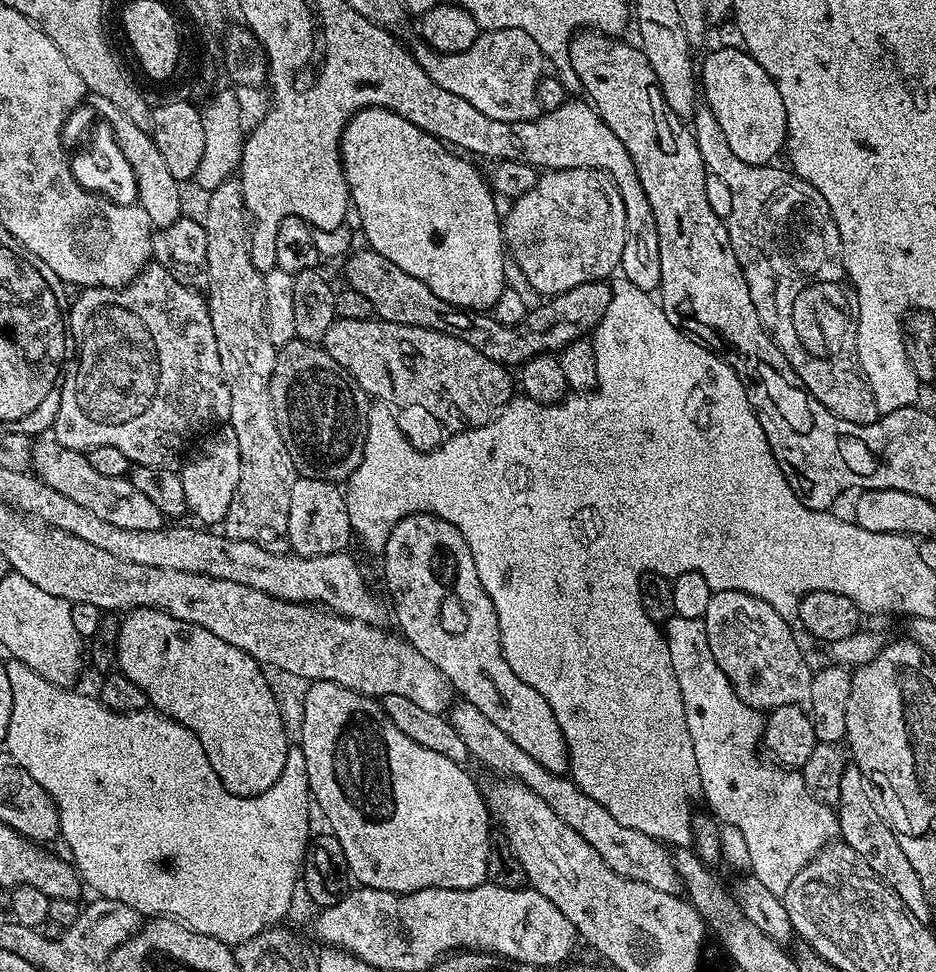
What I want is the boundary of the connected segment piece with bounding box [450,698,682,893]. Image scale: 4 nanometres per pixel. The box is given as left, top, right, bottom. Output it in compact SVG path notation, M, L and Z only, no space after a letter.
M457 699L450 709L450 719L454 730L462 734L462 742L466 742L466 750L473 761L476 759L485 764L490 771L496 772L492 774L497 777L517 780L534 790L534 794L538 794L542 802L549 804L554 814L558 814L558 818L566 822L566 826L582 834L582 838L586 838L586 842L590 842L590 846L598 850L602 862L606 862L606 866L610 866L614 874L646 882L646 886L654 886L654 890L675 893L681 891L680 875L676 873L672 852L664 849L658 841L651 840L653 837L649 833L622 826L622 822L615 820L597 800L587 796L567 775L551 772L546 770L546 766L542 766L542 762L534 762L534 758L530 758L530 754L526 754L526 750L522 750L518 742L510 742L510 738L502 734L502 730L498 730L498 726L494 726L494 722L490 722L490 718L486 718L486 714L482 714L482 710L478 710L478 706L474 706L469 700Z

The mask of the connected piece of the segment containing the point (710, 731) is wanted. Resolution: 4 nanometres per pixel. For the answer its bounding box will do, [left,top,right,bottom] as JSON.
[662,614,840,897]

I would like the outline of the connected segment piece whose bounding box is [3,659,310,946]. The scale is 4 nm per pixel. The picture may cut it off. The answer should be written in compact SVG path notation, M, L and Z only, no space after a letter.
M9 659L3 665L6 670L6 678L10 678L12 687L12 705L10 706L10 726L6 750L46 790L52 795L52 801L60 812L60 836L68 843L72 851L71 863L76 865L76 871L80 873L81 881L93 888L97 897L113 900L114 902L126 902L126 906L134 906L141 917L170 916L173 920L193 928L198 934L206 934L210 938L218 938L223 944L235 946L245 944L250 938L254 938L260 932L279 925L280 920L292 908L292 899L298 892L298 881L302 876L302 865L306 859L310 835L308 836L308 800L310 804L310 789L308 775L306 774L306 754L302 754L302 746L296 742L289 747L288 761L274 786L257 796L247 797L246 802L241 797L230 794L226 786L214 774L214 766L210 766L210 758L206 758L206 750L202 742L186 726L182 726L177 720L171 720L163 712L145 710L142 712L115 712L100 703L95 695L83 696L72 688L59 688L56 684L46 682L42 674L30 670L22 662Z

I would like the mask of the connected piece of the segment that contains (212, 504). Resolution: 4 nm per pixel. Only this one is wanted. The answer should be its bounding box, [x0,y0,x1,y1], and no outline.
[179,426,240,526]

